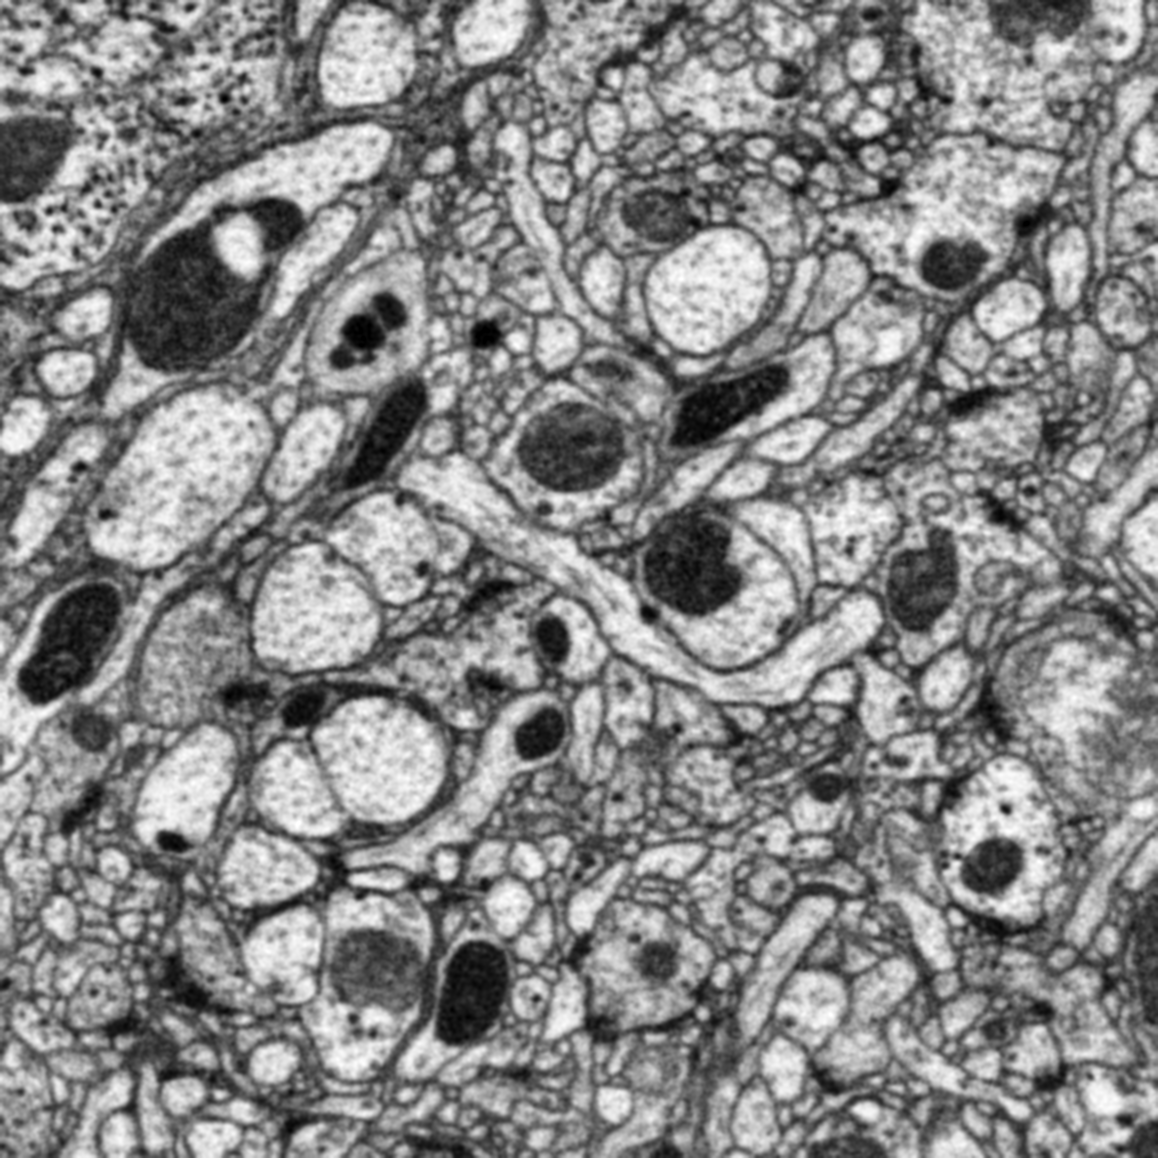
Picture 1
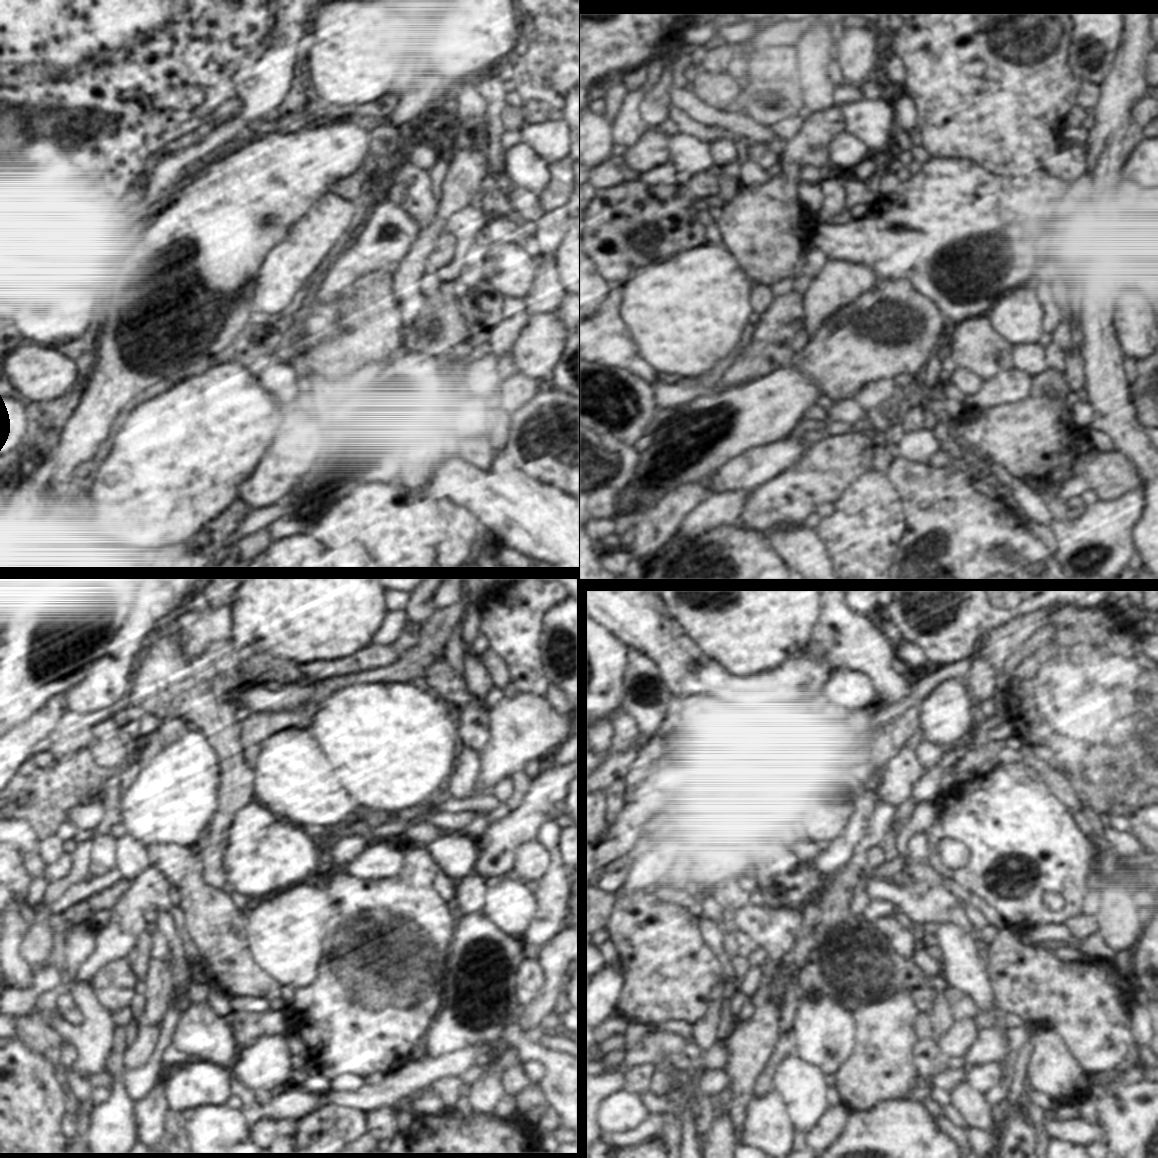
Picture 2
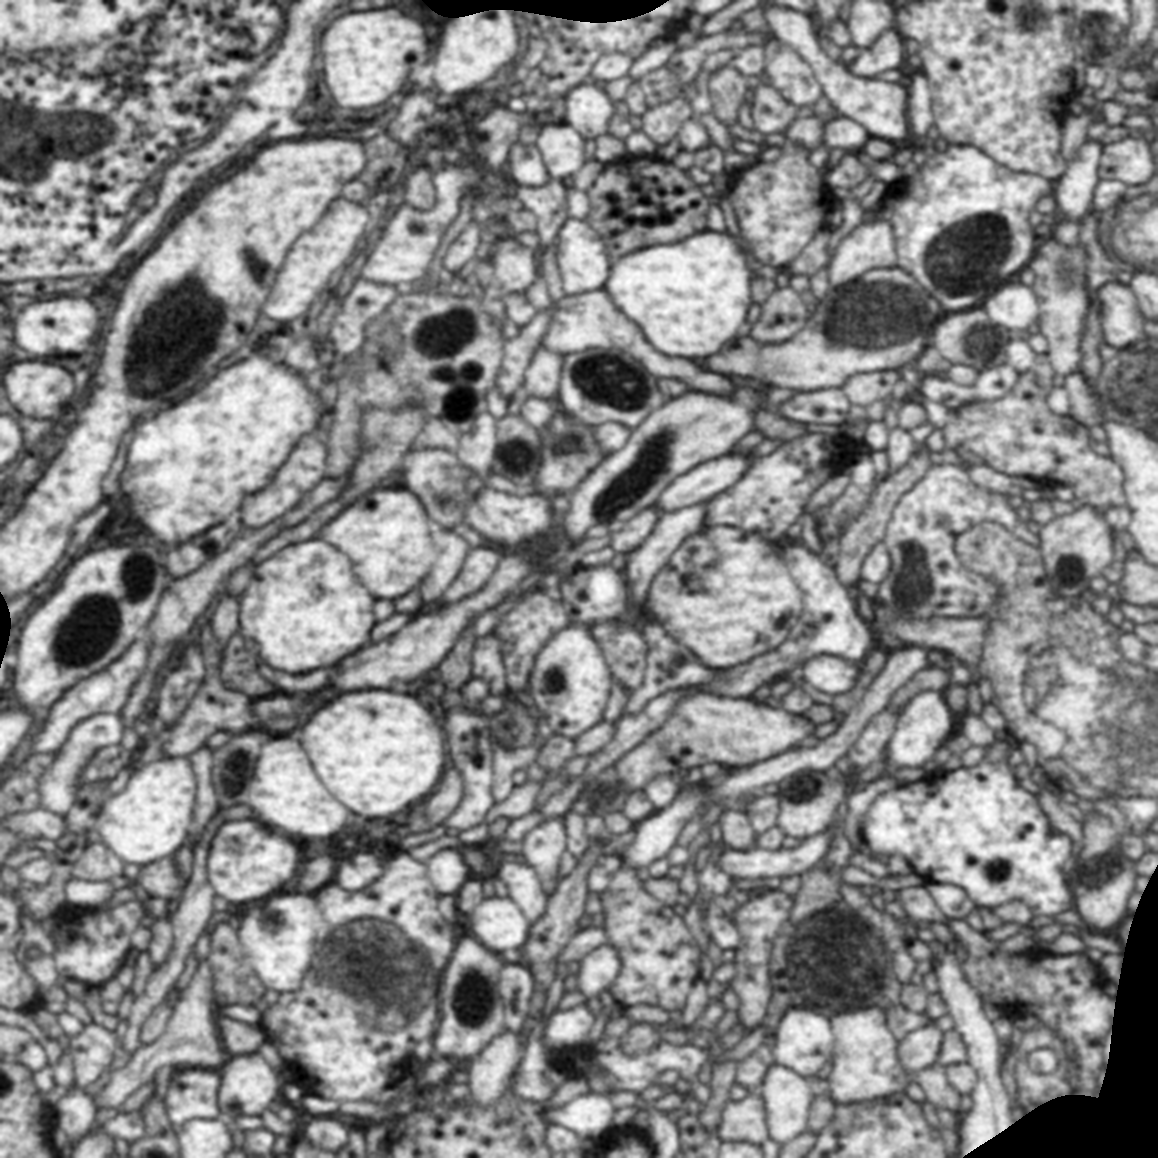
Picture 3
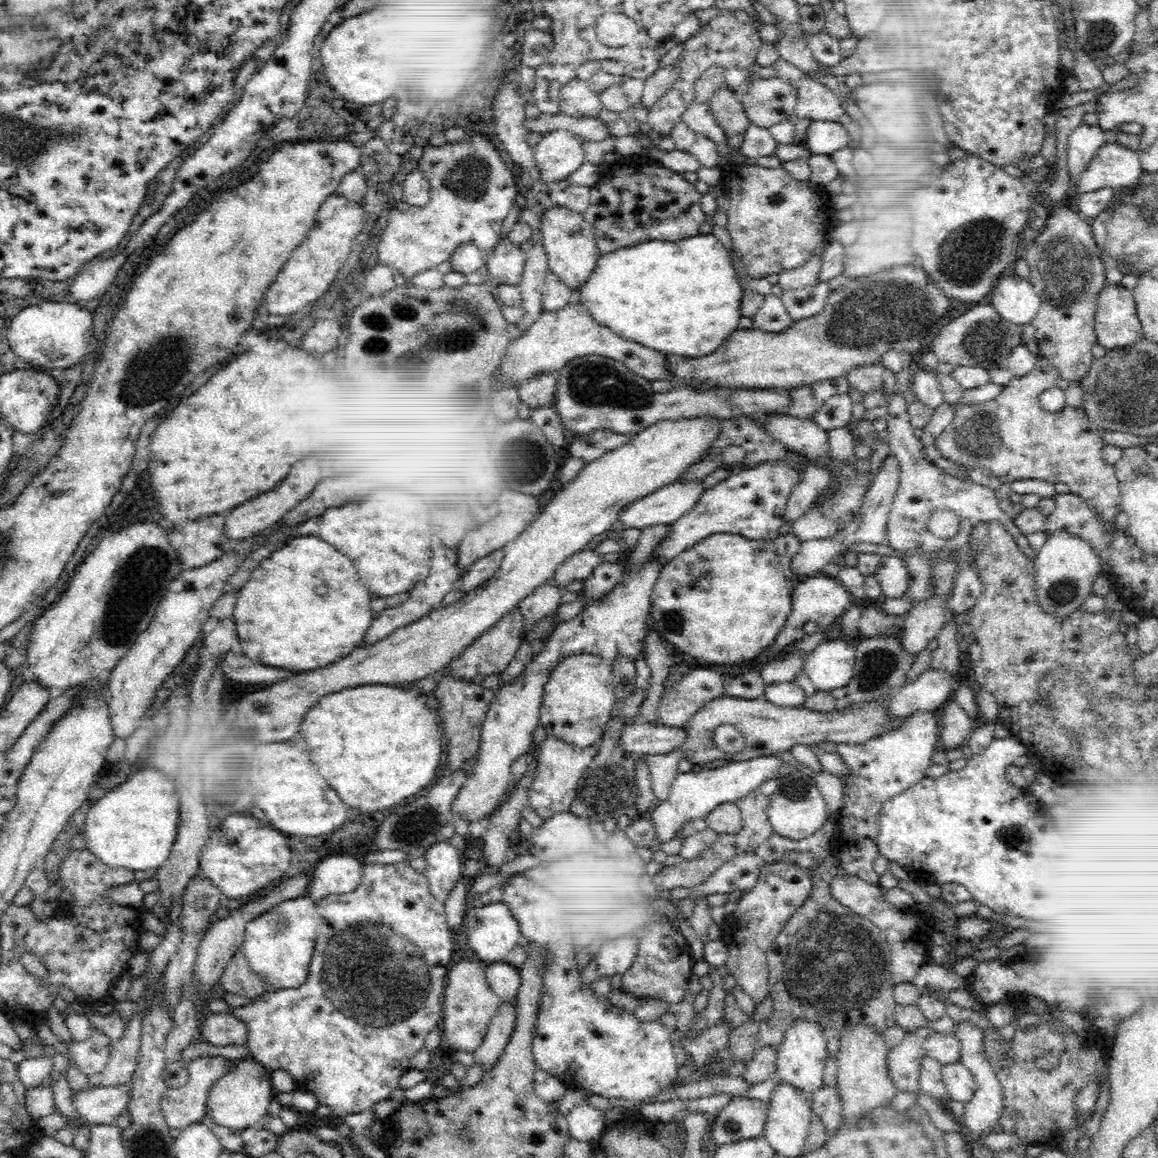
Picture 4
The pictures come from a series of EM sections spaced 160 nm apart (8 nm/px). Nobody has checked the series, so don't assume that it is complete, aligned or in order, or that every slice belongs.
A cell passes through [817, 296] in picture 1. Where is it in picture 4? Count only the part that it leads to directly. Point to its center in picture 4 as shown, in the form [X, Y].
[882, 244]

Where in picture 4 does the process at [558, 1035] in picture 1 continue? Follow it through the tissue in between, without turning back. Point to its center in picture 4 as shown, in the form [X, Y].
[616, 956]

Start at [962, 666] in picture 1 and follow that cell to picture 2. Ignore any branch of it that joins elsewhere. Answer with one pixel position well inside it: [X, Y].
[945, 716]

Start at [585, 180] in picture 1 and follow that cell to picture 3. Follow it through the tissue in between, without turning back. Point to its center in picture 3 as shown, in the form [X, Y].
[551, 204]

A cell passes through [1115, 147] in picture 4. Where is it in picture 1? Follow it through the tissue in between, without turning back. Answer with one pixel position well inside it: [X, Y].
[1157, 149]

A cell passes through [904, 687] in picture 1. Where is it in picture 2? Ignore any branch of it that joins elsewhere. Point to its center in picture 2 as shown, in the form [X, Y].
[848, 638]

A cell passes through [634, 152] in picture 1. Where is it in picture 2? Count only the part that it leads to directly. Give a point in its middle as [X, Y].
[652, 150]

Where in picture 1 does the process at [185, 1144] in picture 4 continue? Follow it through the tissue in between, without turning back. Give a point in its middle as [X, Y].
[209, 1141]

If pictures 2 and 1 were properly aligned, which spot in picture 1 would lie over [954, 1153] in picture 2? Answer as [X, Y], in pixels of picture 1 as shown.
[936, 1148]

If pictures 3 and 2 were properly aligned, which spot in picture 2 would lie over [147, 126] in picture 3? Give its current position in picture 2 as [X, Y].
[136, 119]

